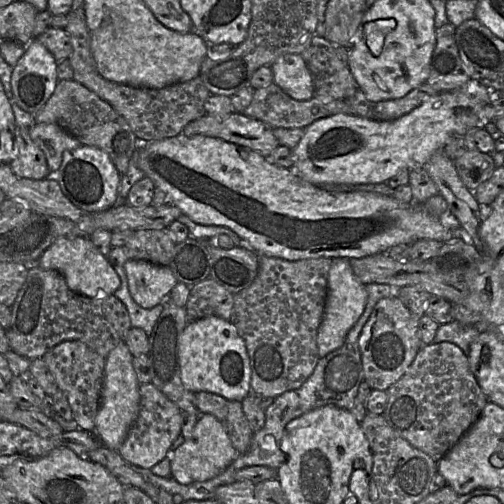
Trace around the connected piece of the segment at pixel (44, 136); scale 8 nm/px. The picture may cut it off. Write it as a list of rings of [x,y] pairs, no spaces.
[[[34,123],[29,128],[33,142],[45,153],[51,172],[57,171],[67,150],[73,150],[82,144],[74,136],[53,123]]]

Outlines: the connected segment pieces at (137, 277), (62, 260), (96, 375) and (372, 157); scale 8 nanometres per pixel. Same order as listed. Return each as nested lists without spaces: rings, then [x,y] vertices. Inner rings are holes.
[[[129,259],[125,265],[128,288],[135,302],[145,309],[166,303],[178,281],[167,266]]]
[[[87,237],[57,239],[40,257],[39,267],[58,271],[73,292],[90,298],[114,295],[121,285],[120,277],[107,257]]]
[[[77,340],[63,341],[50,349],[43,357],[55,381],[69,402],[73,420],[88,432],[94,432],[104,378],[105,358]]]
[[[470,80],[462,89],[439,92],[437,95],[423,102],[420,106],[401,116],[395,120],[381,121],[371,120],[354,114],[335,114],[325,118],[318,119],[304,129],[304,135],[299,141],[298,145],[291,150],[293,166],[291,169],[303,180],[315,185],[326,186],[334,184],[378,184],[386,183],[387,180],[396,175],[400,170],[413,170],[416,168],[424,168],[429,158],[447,143],[457,137],[464,137],[465,134],[471,129],[479,125],[479,113],[483,106],[489,101],[490,90],[480,85],[475,80]]]

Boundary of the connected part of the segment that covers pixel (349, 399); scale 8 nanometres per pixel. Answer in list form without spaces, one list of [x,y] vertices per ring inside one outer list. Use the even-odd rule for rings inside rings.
[[[369,283],[365,285],[365,289],[368,293],[365,310],[356,324],[347,333],[343,345],[320,357],[313,373],[298,389],[284,392],[272,400],[272,403],[265,410],[265,425],[258,432],[254,432],[249,450],[243,454],[238,454],[220,475],[206,481],[193,482],[188,485],[180,484],[172,477],[162,478],[155,476],[149,469],[140,469],[142,475],[153,485],[172,495],[179,495],[184,501],[214,499],[215,491],[218,487],[235,482],[235,475],[238,470],[248,466],[266,466],[276,470],[286,462],[287,457],[280,449],[280,442],[284,435],[285,427],[291,420],[313,409],[327,405],[350,410],[354,404],[359,386],[364,382],[359,348],[359,337],[362,328],[369,319],[375,304],[380,299],[398,297],[398,288],[387,284]]]

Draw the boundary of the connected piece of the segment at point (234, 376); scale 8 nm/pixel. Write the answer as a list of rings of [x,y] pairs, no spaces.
[[[207,316],[188,322],[180,339],[179,365],[181,381],[191,392],[210,392],[239,402],[252,392],[245,342],[235,325],[223,318]]]

